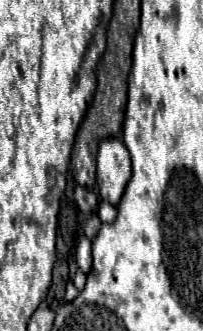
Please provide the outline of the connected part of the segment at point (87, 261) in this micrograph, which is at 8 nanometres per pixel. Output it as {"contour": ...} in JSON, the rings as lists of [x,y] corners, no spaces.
{"contour":[[[85,236],[78,241],[75,253],[79,269],[88,274],[92,270],[92,242]]]}

